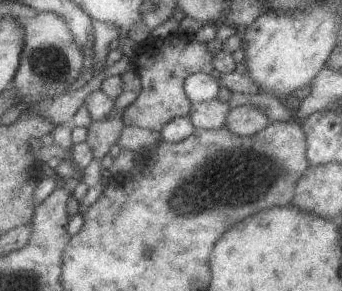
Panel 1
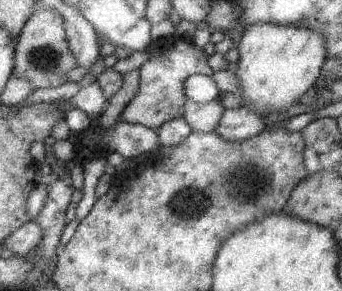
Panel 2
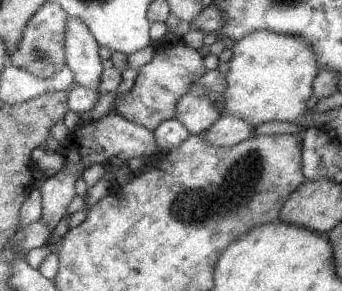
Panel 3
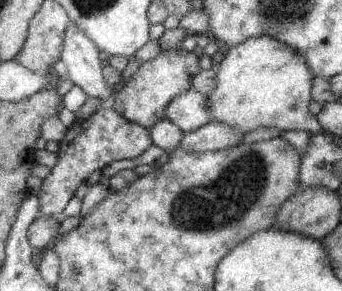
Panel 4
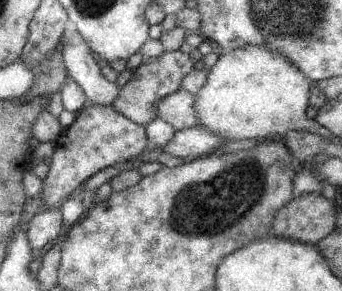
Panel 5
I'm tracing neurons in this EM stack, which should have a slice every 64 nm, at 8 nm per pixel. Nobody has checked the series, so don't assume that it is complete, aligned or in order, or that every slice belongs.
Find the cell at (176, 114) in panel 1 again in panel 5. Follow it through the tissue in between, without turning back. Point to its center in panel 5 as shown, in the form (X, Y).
(153, 83)

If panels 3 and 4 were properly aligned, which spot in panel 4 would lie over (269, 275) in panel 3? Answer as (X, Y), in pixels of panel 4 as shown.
(269, 275)

